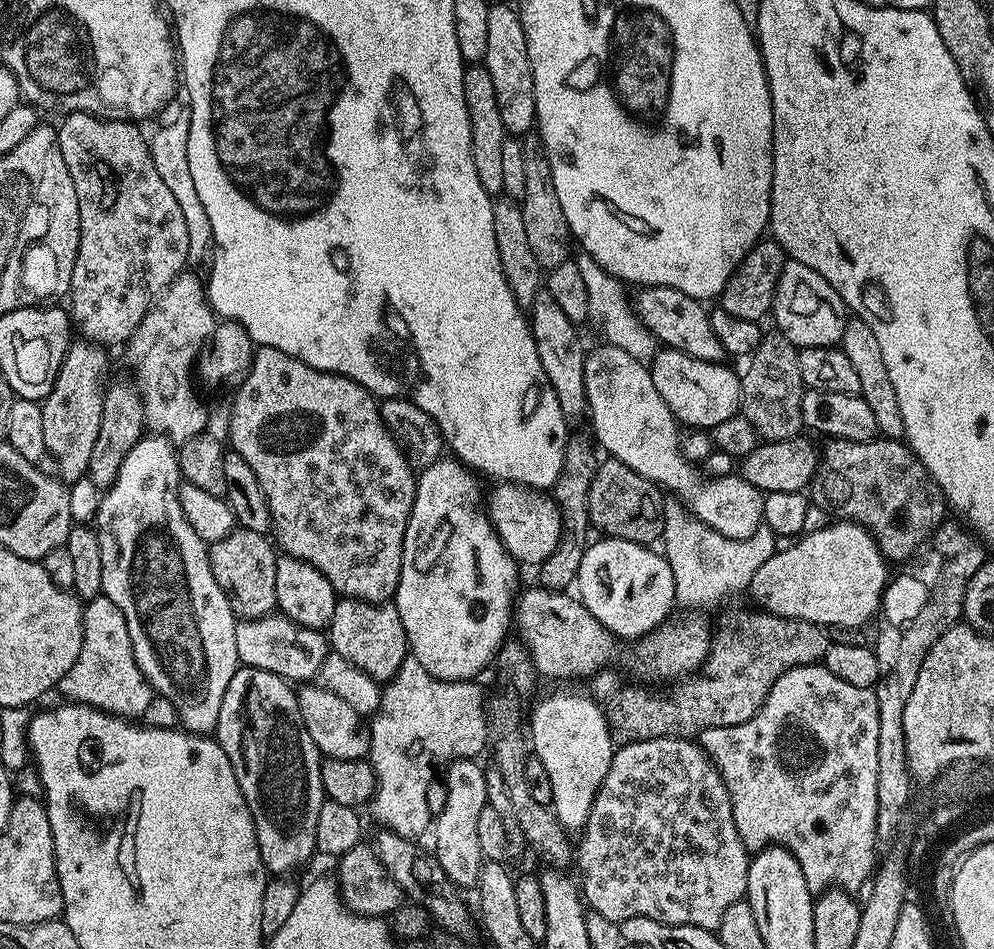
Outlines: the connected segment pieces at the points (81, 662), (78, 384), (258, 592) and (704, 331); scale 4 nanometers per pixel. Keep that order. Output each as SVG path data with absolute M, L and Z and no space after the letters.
M101 594L87 601L83 616L82 651L56 688L63 699L90 705L95 711L131 720L147 715L154 693L145 675L138 669L126 618L108 596Z
M83 338L73 339L68 345L50 394L40 404L46 453L55 458L55 471L59 479L69 486L87 477L90 453L94 451L94 441L98 439L106 387L104 375L108 372L108 356L104 352L107 351L103 344Z
M237 527L226 538L209 547L210 570L214 570L218 586L222 586L222 590L227 592L237 617L257 620L277 611L274 594L277 555L273 541L265 533L242 527Z
M644 286L637 292L640 293L634 296L636 318L663 347L690 354L694 358L702 358L702 362L719 364L725 359L726 353L722 342L718 342L714 330L710 327L709 309L701 301L673 288Z

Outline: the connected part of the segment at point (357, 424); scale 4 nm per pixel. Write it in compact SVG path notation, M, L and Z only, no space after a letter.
M262 347L255 349L252 368L235 392L236 397L232 400L232 413L228 416L229 441L227 440L227 443L230 445L231 451L246 458L246 466L250 466L250 470L254 470L254 478L258 478L258 486L262 486L262 494L270 506L272 515L271 531L276 532L275 543L287 555L297 556L299 560L305 560L307 564L319 570L332 583L332 589L336 591L337 597L361 600L371 604L389 603L398 590L398 578L402 566L402 546L406 534L406 522L410 518L410 510L414 506L417 473L404 457L402 449L396 445L395 438L386 430L380 417L380 405L377 397L362 386L358 386L358 382L345 376L314 370L314 366L306 366L306 362L302 362L297 356L282 354L282 350L277 348Z

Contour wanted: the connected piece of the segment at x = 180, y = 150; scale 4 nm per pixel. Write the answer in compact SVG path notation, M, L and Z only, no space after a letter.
M177 94L166 107L158 113L160 129L150 136L148 149L154 158L154 167L158 170L158 178L166 182L170 194L174 194L179 209L182 210L182 219L186 222L186 235L190 237L190 250L188 251L188 264L194 266L200 259L207 257L212 243L210 218L206 218L206 210L194 187L194 178L190 175L190 158L186 158L186 142L190 138L190 114L192 101L187 95Z

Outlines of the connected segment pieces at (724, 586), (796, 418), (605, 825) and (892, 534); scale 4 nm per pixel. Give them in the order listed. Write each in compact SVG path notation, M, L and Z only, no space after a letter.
M675 498L665 499L663 520L662 552L674 577L676 601L688 610L708 606L742 590L747 591L759 567L778 548L778 538L768 525L762 524L746 540L728 539L702 523Z
M779 330L769 331L762 338L758 350L747 361L748 369L740 376L740 412L754 426L761 441L789 440L801 435L802 394L804 383L798 370L800 353Z
M671 736L619 745L613 751L610 770L596 792L594 806L590 810L590 818L584 824L582 835L584 837L581 838L580 844L578 840L578 880L582 885L583 899L591 911L602 914L602 918L610 918L615 924L619 925L630 918L654 918L654 922L689 924L695 928L704 928L707 932L716 932L722 922L722 914L726 914L726 910L730 910L734 902L747 897L750 853L738 834L738 826L734 826L734 810L728 787L707 752L691 739Z
M877 438L854 442L829 439L825 444L828 445L822 448L820 464L812 475L811 503L829 517L843 518L867 528L876 537L876 545L885 560L911 561L946 519L942 490L932 483L922 462L907 443L900 440Z

